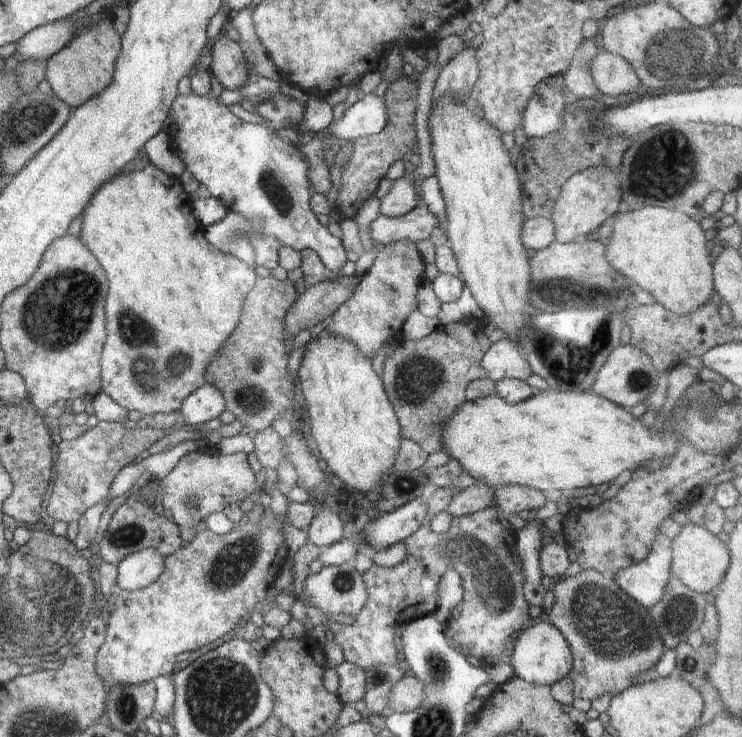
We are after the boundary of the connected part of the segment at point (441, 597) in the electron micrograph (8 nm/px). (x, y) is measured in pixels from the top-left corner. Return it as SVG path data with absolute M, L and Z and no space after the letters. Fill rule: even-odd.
M448 568L442 574L437 586L437 598L439 604L433 615L442 624L448 620L448 616L451 619L452 609L458 606L464 598L463 580L454 568Z

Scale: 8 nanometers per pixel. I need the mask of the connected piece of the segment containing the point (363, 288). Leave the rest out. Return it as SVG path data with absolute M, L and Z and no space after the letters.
M412 240L384 245L355 286L353 295L333 314L325 333L352 342L360 354L372 359L384 342L392 344L410 312L417 308L416 292L425 281L424 269L425 262Z

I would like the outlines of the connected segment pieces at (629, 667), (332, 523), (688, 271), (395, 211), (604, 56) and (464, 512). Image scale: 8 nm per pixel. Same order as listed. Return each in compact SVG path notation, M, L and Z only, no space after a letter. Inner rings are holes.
M583 570L574 577L564 577L552 586L554 604L546 612L548 622L552 623L566 639L573 656L573 667L569 672L573 684L574 698L584 698L594 702L604 694L618 694L630 687L632 680L650 670L666 651L658 634L656 622L650 616L650 609L640 606L634 598L621 589L614 578L595 570Z
M326 508L312 519L306 531L307 540L320 549L338 543L344 537L342 522L336 514Z
M644 207L638 208L638 210L626 210L623 212L617 212L613 216L613 220L610 221L610 225L612 227L612 235L608 240L605 241L606 245L606 262L610 262L612 264L612 268L616 268L616 270L622 270L622 274L626 274L626 276L630 276L630 278L634 278L642 288L646 288L650 294L656 300L656 303L660 304L660 306L664 306L666 310L673 312L676 316L690 314L694 308L698 308L698 306L702 306L702 304L708 303L710 296L712 296L712 292L714 292L714 278L712 278L712 262L710 262L710 256L712 253L708 251L706 247L707 240L705 239L704 232L702 226L699 222L689 217L686 213L678 212L677 210L665 209L662 207Z
M408 176L393 181L388 194L378 199L378 202L379 214L387 217L402 216L421 203L419 191Z
M603 48L592 59L591 73L602 94L618 98L624 94L631 96L634 90L640 90L641 81L630 63Z
M478 481L460 492L454 492L446 512L452 518L462 518L462 516L470 516L478 510L494 507L496 505L494 504L493 490L493 487Z

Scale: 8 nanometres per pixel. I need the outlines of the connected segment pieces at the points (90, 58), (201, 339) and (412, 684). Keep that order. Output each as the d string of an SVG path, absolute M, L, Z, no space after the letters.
M104 18L96 19L80 28L62 50L46 61L44 78L50 84L53 94L75 109L110 86L120 50L121 36L118 36L113 23Z
M154 164L146 165L140 170L121 171L116 176L104 182L94 196L90 198L86 210L82 214L82 228L80 230L80 240L86 244L86 248L96 256L96 260L104 266L110 282L108 298L106 298L106 330L108 338L100 356L101 366L101 390L106 393L116 404L126 410L136 410L143 416L146 414L168 414L174 410L180 410L182 401L196 389L200 388L206 380L207 366L212 362L212 358L218 354L218 350L224 346L228 336L232 334L240 322L242 314L242 304L244 298L248 296L255 283L255 271L250 266L246 266L242 260L234 258L232 254L224 254L216 248L210 246L210 242L204 238L205 226L198 222L192 214L192 203L190 194L184 190L181 180L175 176L166 174Z
M403 675L392 688L386 710L406 713L416 710L424 700L424 684L414 675Z

